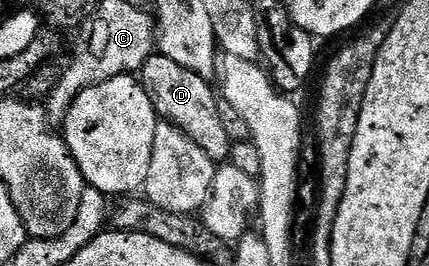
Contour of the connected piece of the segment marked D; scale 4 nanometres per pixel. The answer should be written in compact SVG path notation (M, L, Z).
M162 55L149 57L145 66L140 69L139 77L149 93L149 98L153 100L158 118L177 125L216 163L224 162L230 156L231 136L226 118L217 106L217 97L211 87L213 85L208 80Z

